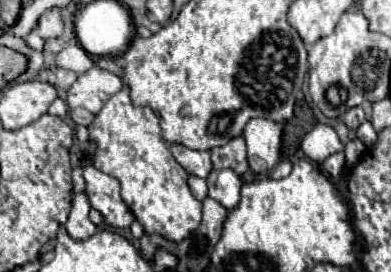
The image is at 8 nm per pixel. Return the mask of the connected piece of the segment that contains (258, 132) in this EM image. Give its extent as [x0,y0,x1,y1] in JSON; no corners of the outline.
[242,118,282,172]

